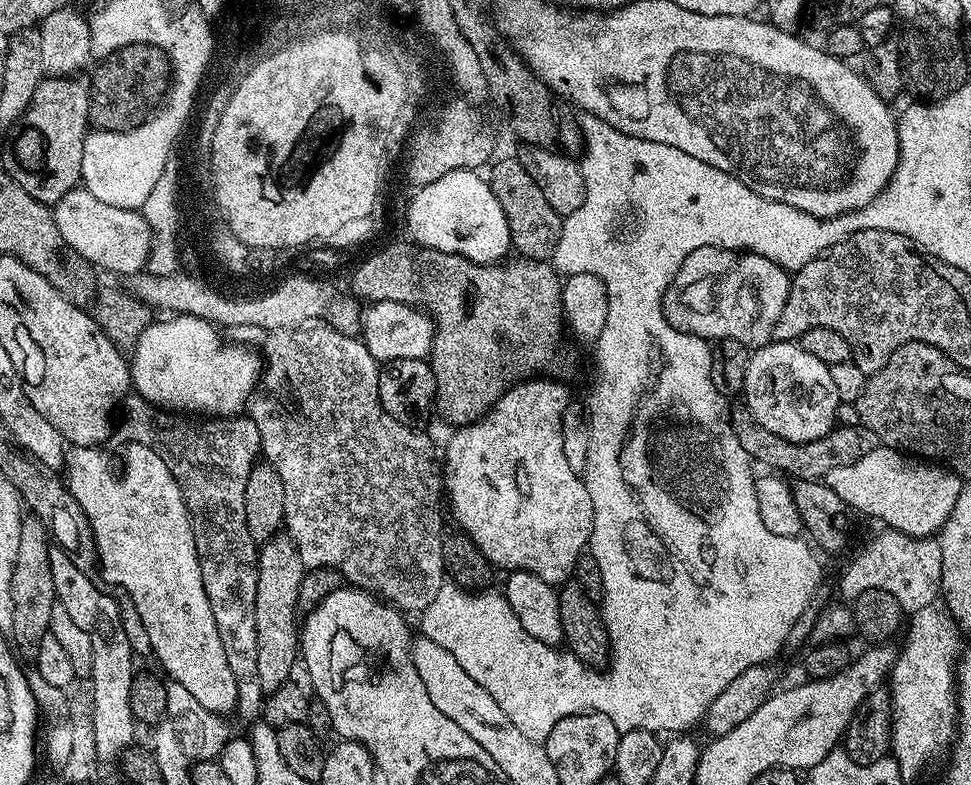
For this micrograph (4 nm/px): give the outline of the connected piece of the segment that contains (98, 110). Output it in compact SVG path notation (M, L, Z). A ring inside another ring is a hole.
M127 44L97 64L88 93L88 119L97 129L125 132L138 127L157 111L169 91L172 66L168 55L153 44Z

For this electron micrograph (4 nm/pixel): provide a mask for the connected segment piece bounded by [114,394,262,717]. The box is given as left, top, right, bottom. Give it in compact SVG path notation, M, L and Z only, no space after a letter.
M129 394L118 408L115 439L150 446L158 458L165 463L176 491L182 492L187 502L187 513L194 518L194 542L200 552L202 582L210 598L210 610L214 610L214 622L230 662L230 670L236 679L238 712L244 716L259 717L262 712L262 693L258 682L258 626L254 622L254 606L258 594L258 545L250 538L246 524L245 492L246 478L258 463L261 455L260 431L251 418L205 417L177 414L161 409L149 400Z

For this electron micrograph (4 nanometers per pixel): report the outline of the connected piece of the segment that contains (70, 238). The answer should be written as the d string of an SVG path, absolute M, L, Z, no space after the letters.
M83 186L69 190L54 205L58 230L66 246L93 265L104 260L104 248L147 248L151 250L152 230L144 221L139 211L118 206L106 206L106 202L98 202L94 194L90 194Z

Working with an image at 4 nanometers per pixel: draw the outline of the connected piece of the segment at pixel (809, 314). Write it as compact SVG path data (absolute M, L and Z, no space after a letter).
M858 230L850 234L842 242L830 246L818 258L806 262L791 277L788 286L786 306L778 314L778 322L774 322L772 340L776 342L796 342L806 330L814 330L818 326L826 326L826 330L838 330L846 342L850 342L851 360L856 363L858 370L871 374L882 370L894 354L898 346L910 342L916 337L918 330L918 313L913 311L910 316L910 298L900 282L904 280L906 268L944 268L948 265L934 258L922 248L917 248L915 242L902 234L894 234L890 230Z

